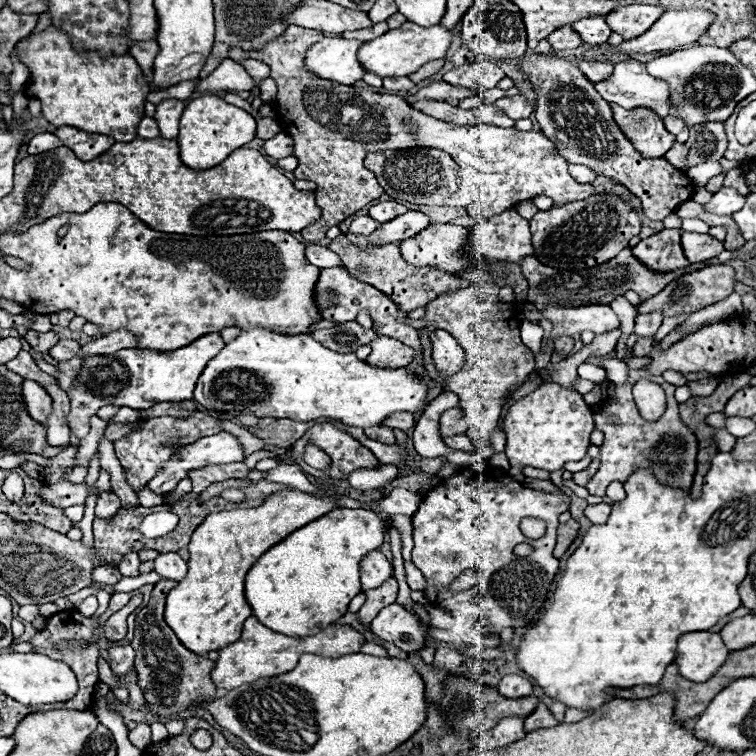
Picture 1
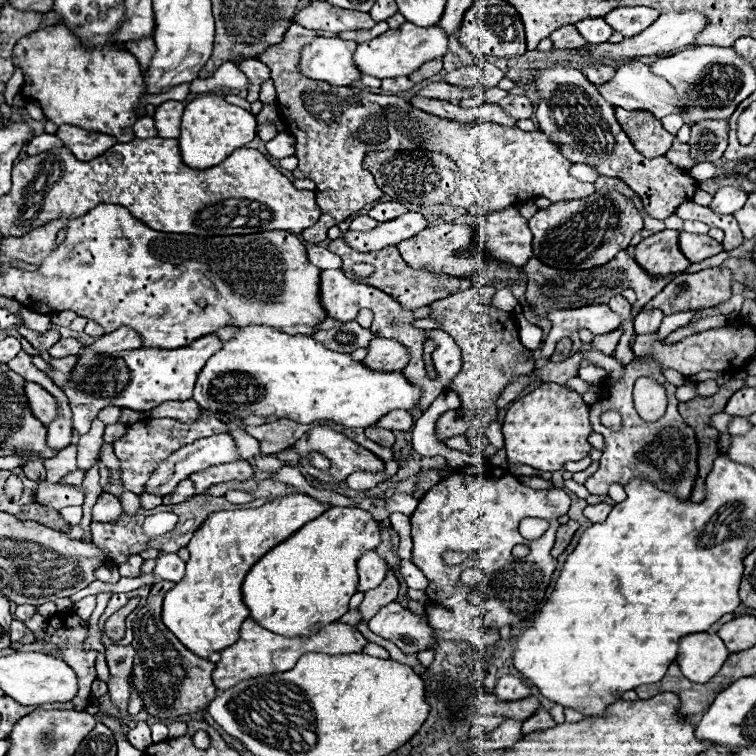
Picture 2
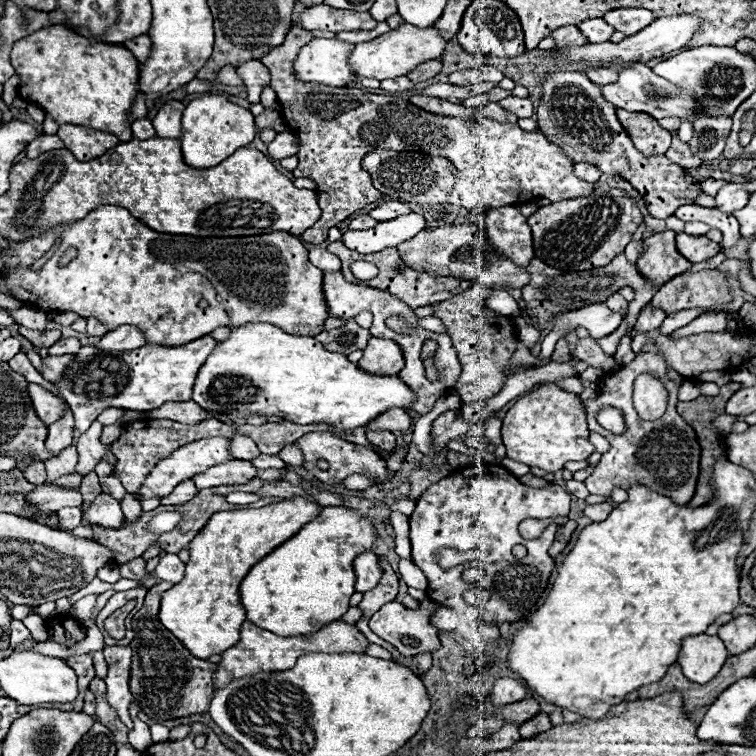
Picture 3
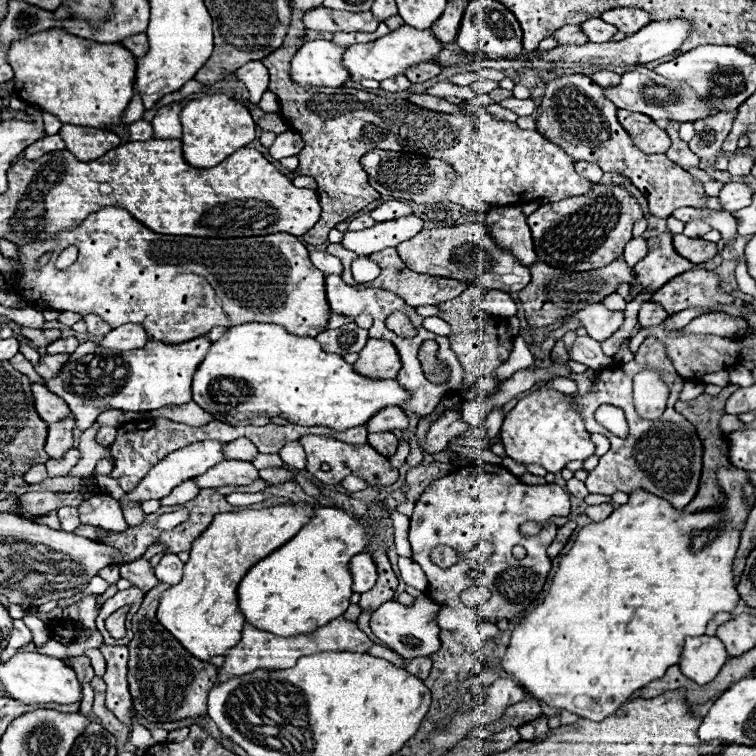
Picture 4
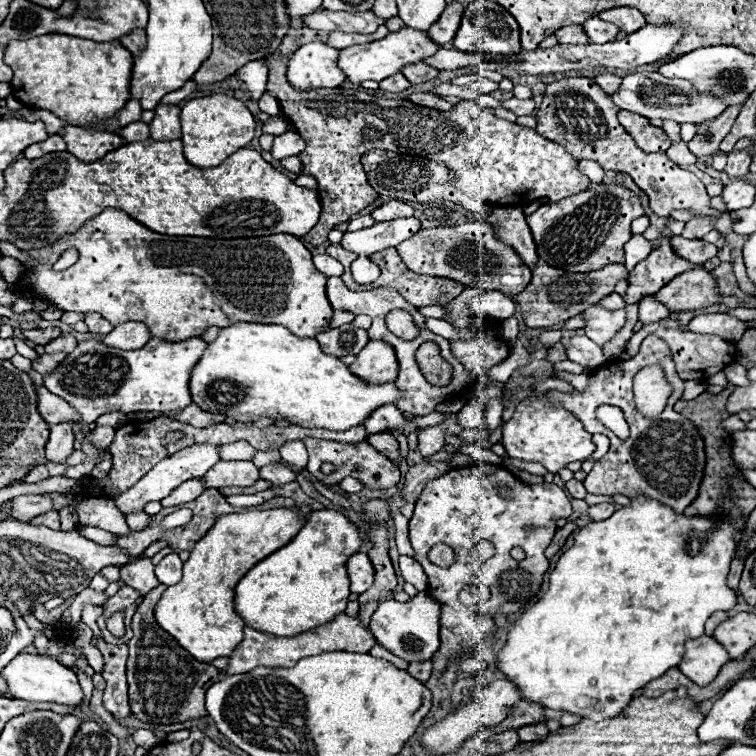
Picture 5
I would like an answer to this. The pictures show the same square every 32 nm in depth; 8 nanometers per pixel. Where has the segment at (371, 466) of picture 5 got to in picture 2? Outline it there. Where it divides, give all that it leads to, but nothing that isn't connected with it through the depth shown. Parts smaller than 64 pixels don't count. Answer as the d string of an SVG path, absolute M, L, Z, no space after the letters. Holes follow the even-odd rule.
M316 426L312 428L310 432L306 432L296 444L294 444L294 450L298 452L300 456L300 466L312 474L314 478L320 478L324 482L344 482L352 472L360 472L360 470L366 470L366 472L382 472L384 470L384 462L380 458L376 458L370 450L366 450L364 446L356 444L354 440L350 440L348 436L344 436L342 432L336 432L332 430L330 426ZM310 450L316 450L316 452L322 452L326 458L330 458L330 468L328 470L316 470L314 466L308 464L306 456Z

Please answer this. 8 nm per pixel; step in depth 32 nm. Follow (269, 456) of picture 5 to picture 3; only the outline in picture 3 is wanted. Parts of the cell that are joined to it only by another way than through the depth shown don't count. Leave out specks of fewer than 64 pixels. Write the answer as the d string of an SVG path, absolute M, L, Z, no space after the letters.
M260 454L258 458L254 458L252 460L252 464L258 468L258 470L268 470L268 468L284 468L286 466L286 462L282 462L278 456L264 456L264 454Z

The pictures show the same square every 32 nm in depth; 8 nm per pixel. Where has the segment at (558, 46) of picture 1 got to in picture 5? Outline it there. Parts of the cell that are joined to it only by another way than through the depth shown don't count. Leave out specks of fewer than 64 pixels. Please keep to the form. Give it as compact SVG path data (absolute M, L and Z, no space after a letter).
M564 26L554 36L558 38L560 44L590 44L582 26Z

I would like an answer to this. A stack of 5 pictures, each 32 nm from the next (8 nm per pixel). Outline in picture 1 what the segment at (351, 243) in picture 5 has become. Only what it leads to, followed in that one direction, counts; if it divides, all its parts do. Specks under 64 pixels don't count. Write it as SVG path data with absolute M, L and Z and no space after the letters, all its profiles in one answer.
M408 210L402 216L398 216L396 220L384 222L378 230L374 230L370 236L356 236L356 234L346 234L356 246L372 246L372 244L386 244L386 242L400 242L406 240L418 232L422 232L424 228L428 228L430 218L422 212L416 210Z

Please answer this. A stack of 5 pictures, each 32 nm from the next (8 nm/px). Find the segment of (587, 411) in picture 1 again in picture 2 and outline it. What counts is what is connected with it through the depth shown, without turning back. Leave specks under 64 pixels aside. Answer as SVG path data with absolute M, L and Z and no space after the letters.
M544 382L534 392L522 396L520 400L516 400L508 408L504 424L502 424L502 434L504 434L504 440L506 440L508 460L512 464L528 464L528 466L544 470L544 472L556 472L556 470L562 470L562 466L566 462L576 462L576 460L586 458L590 448L592 448L590 442L588 442L590 432L592 432L590 412L588 412L588 404L584 404L582 396L574 390L568 390L568 388L552 384L552 382L550 384Z

